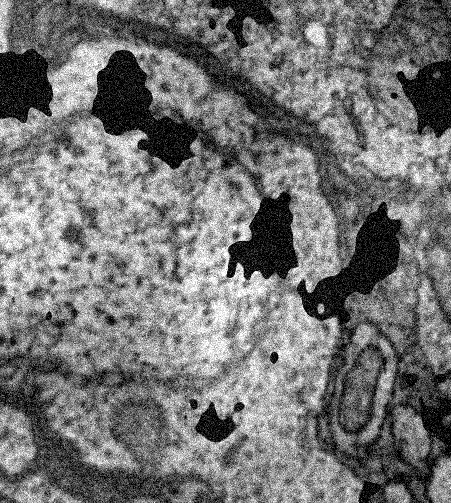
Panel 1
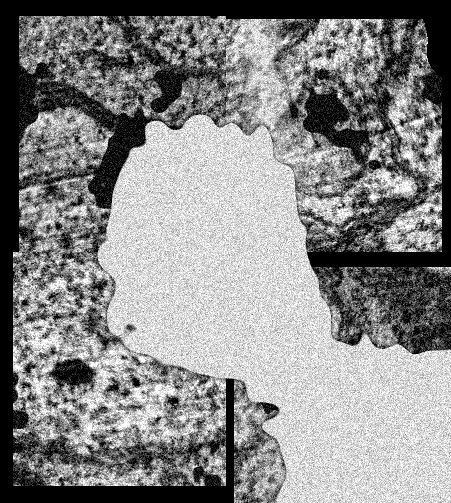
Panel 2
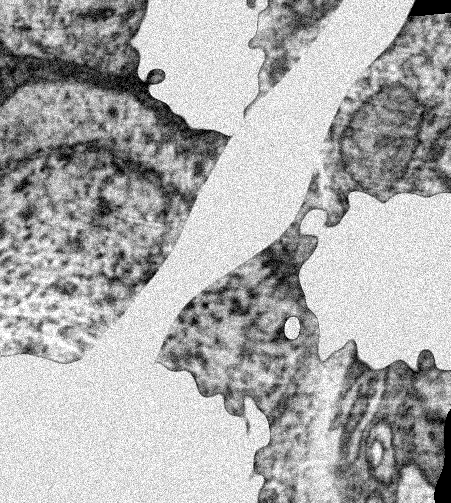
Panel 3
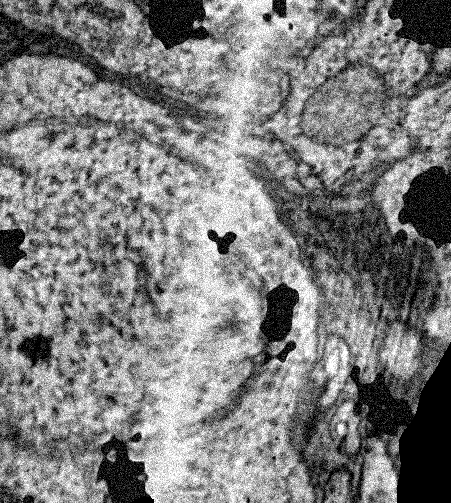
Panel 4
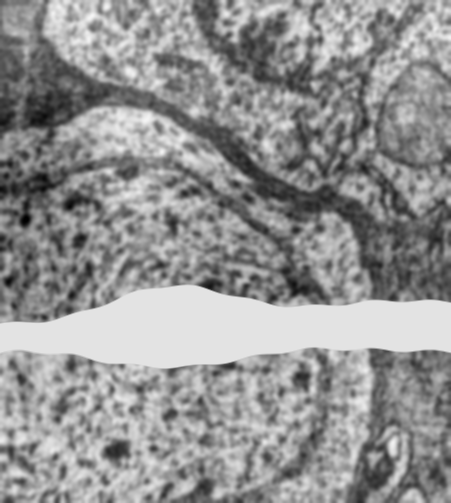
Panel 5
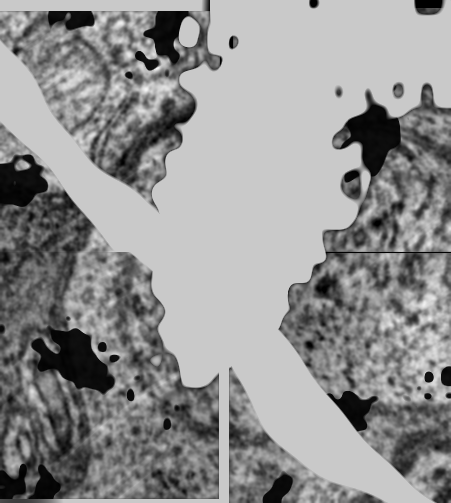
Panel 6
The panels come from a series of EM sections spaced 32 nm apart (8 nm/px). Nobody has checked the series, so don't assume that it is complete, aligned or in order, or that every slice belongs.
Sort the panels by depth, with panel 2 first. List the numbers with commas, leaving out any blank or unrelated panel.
2, 4, 5, 3, 6, 1

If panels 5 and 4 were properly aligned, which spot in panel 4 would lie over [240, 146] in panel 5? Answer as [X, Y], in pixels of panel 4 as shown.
[151, 85]

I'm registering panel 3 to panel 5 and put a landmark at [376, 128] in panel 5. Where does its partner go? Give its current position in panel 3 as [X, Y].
[339, 143]

